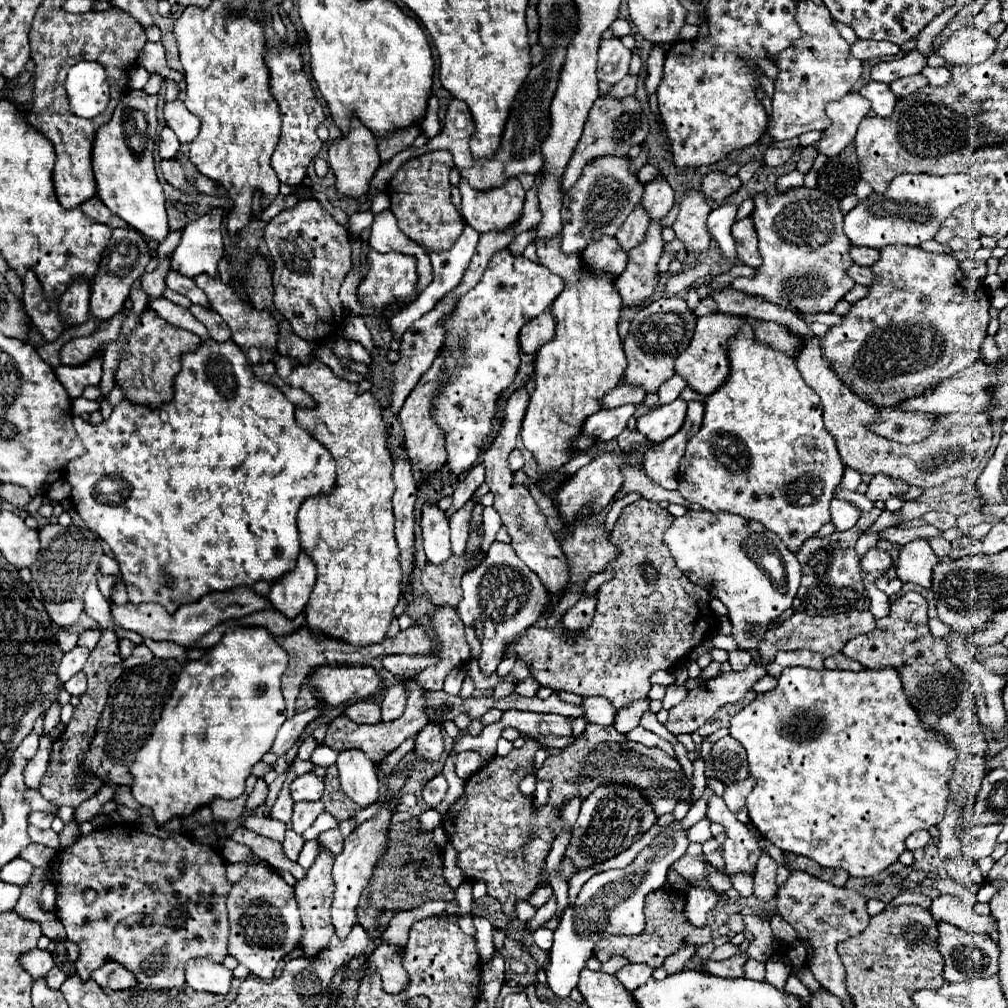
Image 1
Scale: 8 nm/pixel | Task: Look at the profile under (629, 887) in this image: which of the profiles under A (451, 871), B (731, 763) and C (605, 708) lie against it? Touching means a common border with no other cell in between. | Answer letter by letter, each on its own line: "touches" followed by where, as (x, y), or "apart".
A: apart
B: apart
C: apart

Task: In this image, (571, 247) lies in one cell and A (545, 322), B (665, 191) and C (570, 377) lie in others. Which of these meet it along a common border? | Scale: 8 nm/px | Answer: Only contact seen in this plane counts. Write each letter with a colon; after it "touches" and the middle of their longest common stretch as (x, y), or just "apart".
A: apart
B: touches (642, 194)
C: touches (564, 252)

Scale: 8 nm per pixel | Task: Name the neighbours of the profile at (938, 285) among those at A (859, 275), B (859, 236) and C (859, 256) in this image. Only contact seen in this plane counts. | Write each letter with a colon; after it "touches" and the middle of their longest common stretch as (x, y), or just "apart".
A: touches (874, 273)
B: touches (899, 244)
C: touches (879, 258)

